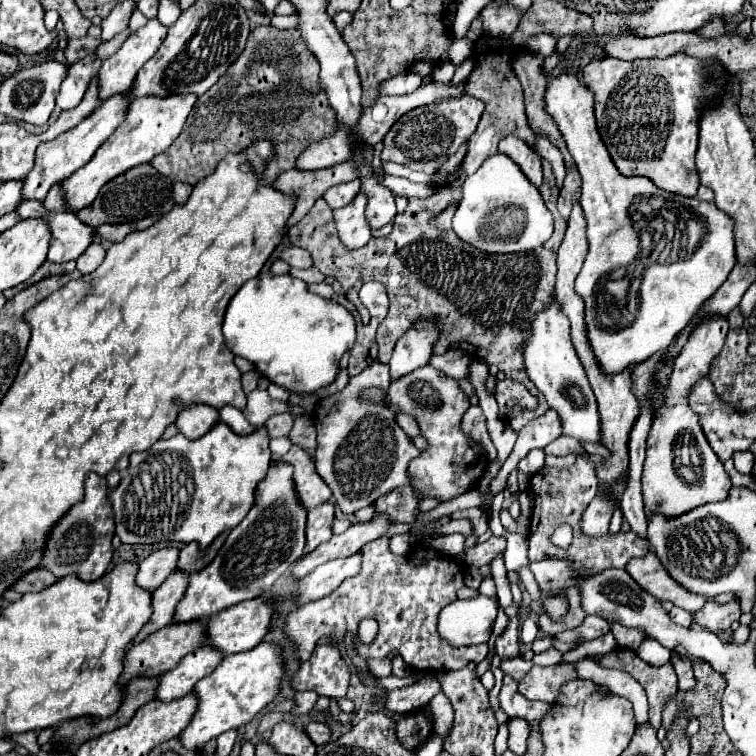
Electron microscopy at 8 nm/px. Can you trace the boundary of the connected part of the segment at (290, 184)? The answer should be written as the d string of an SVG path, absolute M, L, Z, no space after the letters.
M352 160L324 168L324 170L312 170L312 172L288 170L280 174L274 182L274 188L282 194L296 196L296 206L294 206L290 220L286 222L286 228L302 220L314 206L316 198L320 198L330 186L344 184L350 180L358 180L358 168L356 168L356 162Z

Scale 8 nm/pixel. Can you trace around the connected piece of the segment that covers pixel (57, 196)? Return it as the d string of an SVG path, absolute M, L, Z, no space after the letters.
M58 184L58 186L54 186L54 190L50 190L50 194L46 196L44 206L46 206L48 210L66 210L66 208L62 206L62 192L60 192L60 184Z

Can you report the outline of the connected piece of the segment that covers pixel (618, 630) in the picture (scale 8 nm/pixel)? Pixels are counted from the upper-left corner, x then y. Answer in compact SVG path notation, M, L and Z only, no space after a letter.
M616 622L612 624L612 634L618 640L620 648L628 648L628 650L634 650L634 652L638 650L642 640L650 638L642 628L626 628L626 626L616 624Z

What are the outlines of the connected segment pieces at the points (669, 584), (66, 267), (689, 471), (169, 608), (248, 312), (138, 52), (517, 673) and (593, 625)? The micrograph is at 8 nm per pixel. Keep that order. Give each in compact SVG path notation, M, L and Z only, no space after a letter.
M648 552L644 558L632 558L626 566L626 572L650 594L654 594L658 600L670 600L672 604L688 610L698 612L706 602L714 600L718 604L728 604L730 600L736 600L738 594L720 594L716 598L706 598L700 594L694 594L680 586L674 578L670 578L668 570L662 566L660 558L654 552Z
M44 262L38 270L36 270L36 274L28 280L28 282L24 282L20 288L26 288L26 286L30 286L30 284L36 284L36 282L40 282L42 278L46 278L46 276L50 276L50 274L64 274L64 272L70 272L70 270L74 270L76 268L76 262L66 262L66 264L52 264L52 262Z
M704 316L698 326L694 326L688 342L676 358L670 384L664 390L666 406L660 410L660 416L654 418L646 440L646 462L642 472L646 518L652 518L654 514L662 514L664 518L678 518L708 502L726 500L732 488L730 476L726 474L714 450L710 450L706 436L698 426L698 416L694 416L690 406L686 406L686 392L690 392L690 386L694 386L698 378L708 374L710 362L718 356L728 330L730 324L726 316Z
M174 572L170 574L170 578L166 578L166 582L162 582L162 586L158 586L152 592L152 618L142 626L142 630L134 638L134 644L142 642L148 634L172 624L174 608L180 602L182 594L186 592L188 582L190 582L190 574Z
M260 272L236 292L236 296L228 304L222 330L228 348L236 356L250 360L262 376L292 394L312 394L320 388L330 386L340 372L342 354L350 350L356 340L354 316L344 306L340 306L332 298L322 298L308 292L306 282L292 278L290 274L276 276L272 272Z
M148 20L148 24L134 32L114 56L104 60L98 72L100 102L108 100L110 96L124 94L132 86L134 74L138 74L150 56L156 54L162 38L166 38L166 28L158 20Z
M516 656L516 658L506 658L506 660L502 660L502 662L500 662L500 668L502 668L504 674L512 676L514 680L518 680L518 678L524 678L524 676L526 676L526 672L532 668L532 662L524 660L522 656Z
M586 616L584 622L578 628L560 632L560 634L556 634L556 638L564 640L564 642L586 642L586 640L600 638L608 632L610 632L610 622L608 620L604 620L600 616Z

